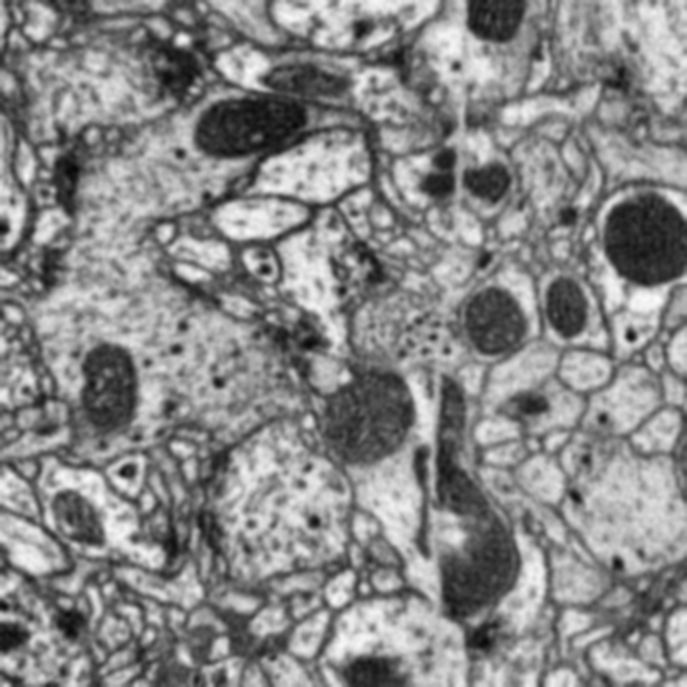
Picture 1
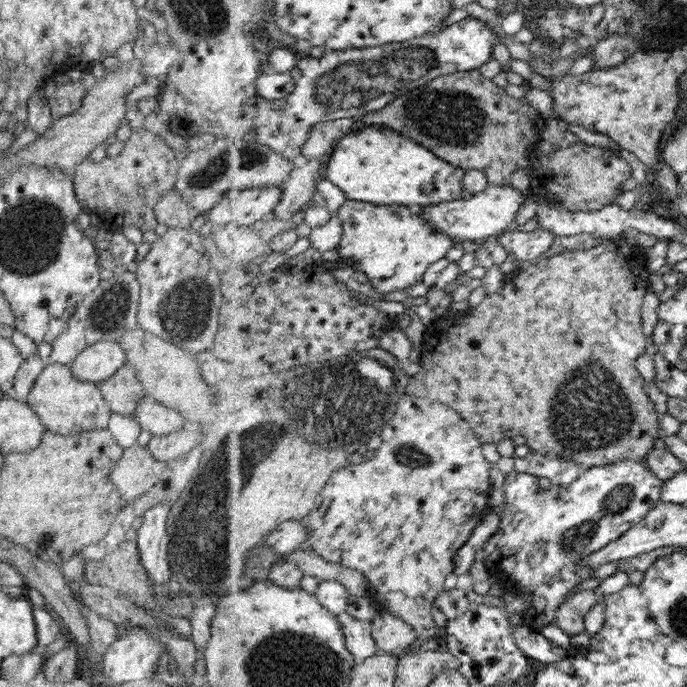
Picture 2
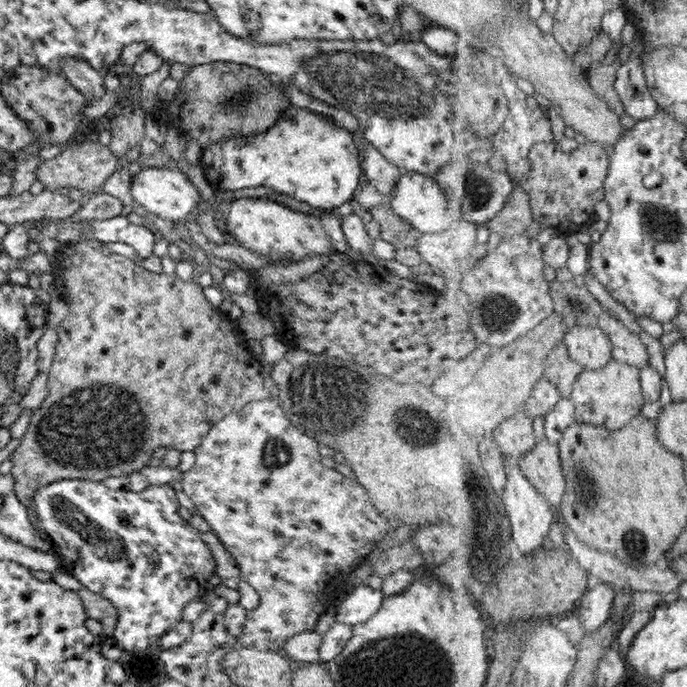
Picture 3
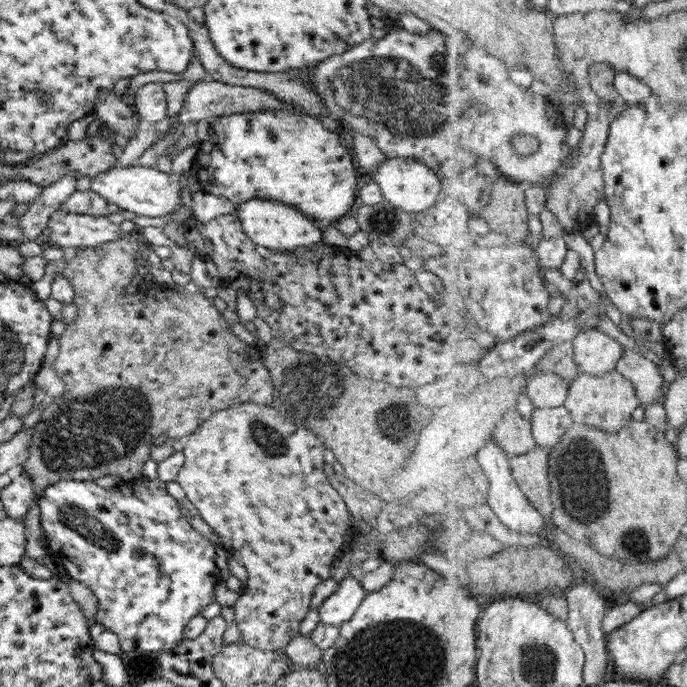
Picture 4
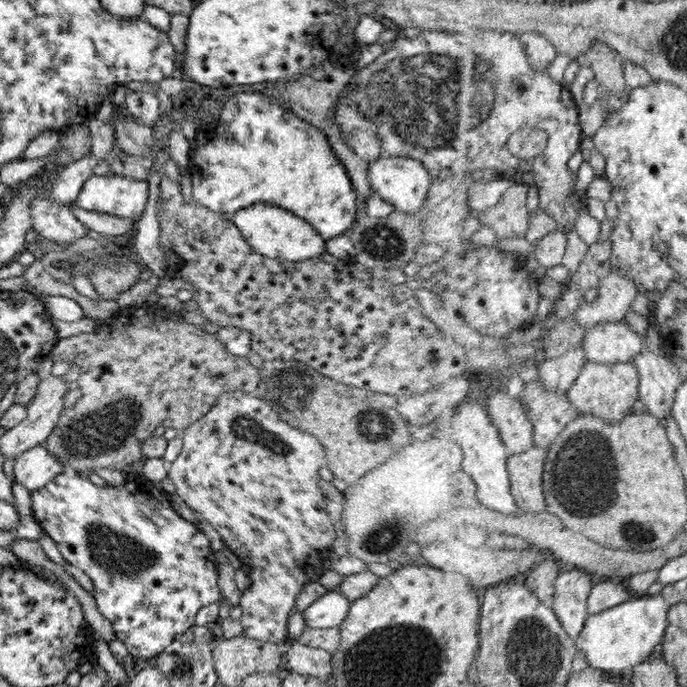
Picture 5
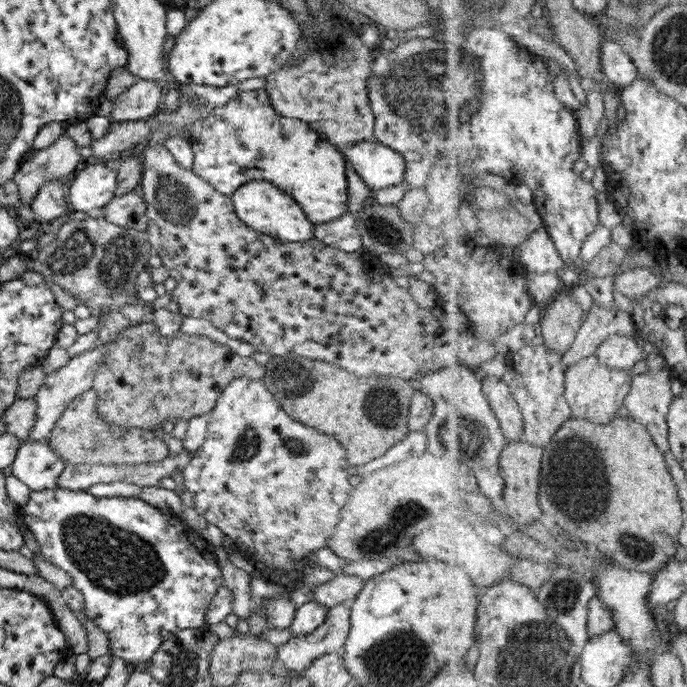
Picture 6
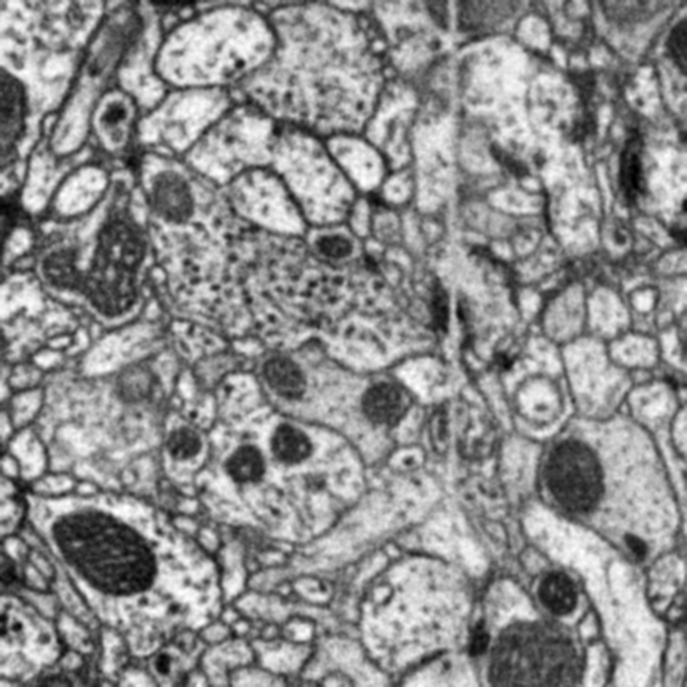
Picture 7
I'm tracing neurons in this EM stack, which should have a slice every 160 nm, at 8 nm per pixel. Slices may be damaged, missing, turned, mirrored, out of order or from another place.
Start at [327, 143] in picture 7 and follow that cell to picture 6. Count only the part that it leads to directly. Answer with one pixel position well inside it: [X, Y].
[380, 167]

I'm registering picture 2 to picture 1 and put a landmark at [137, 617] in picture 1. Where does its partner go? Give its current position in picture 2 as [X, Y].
[547, 605]

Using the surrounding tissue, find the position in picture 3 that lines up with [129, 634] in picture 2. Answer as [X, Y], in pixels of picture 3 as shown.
[560, 644]

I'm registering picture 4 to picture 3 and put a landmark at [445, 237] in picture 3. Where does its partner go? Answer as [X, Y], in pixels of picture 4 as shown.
[444, 225]

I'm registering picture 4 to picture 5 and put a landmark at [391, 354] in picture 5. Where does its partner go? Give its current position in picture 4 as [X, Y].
[399, 341]

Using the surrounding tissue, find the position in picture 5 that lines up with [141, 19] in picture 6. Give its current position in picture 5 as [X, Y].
[134, 20]

